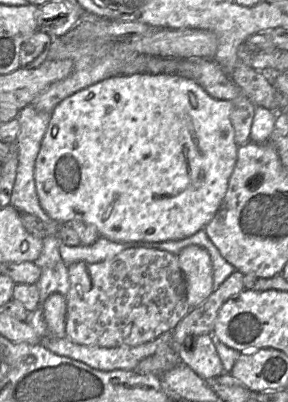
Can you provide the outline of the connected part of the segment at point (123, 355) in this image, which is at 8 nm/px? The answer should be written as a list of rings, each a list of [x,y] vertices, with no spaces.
[[[172,331],[165,332],[152,341],[138,346],[105,348],[74,343],[68,337],[53,338],[50,335],[41,343],[53,353],[66,356],[102,371],[117,369],[134,371],[145,358],[153,355],[159,348],[171,348]]]

